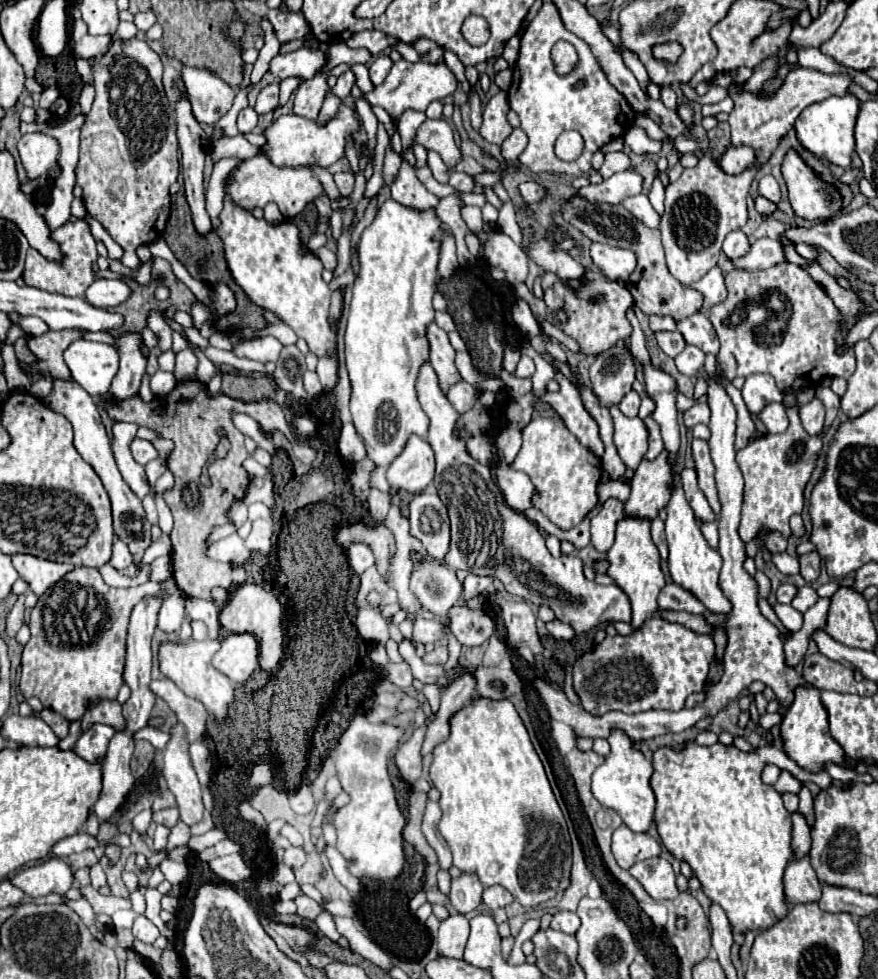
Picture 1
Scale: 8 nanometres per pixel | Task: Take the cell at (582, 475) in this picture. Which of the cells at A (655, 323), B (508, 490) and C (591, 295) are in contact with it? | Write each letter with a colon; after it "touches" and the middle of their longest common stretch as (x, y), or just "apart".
A: apart
B: touches (530, 479)
C: apart

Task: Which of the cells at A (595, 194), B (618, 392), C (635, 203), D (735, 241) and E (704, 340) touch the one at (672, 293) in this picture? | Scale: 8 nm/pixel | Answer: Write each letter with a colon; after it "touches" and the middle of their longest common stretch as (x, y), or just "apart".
A: touches (595, 203)
B: apart
C: touches (638, 219)
D: apart
E: touches (688, 317)

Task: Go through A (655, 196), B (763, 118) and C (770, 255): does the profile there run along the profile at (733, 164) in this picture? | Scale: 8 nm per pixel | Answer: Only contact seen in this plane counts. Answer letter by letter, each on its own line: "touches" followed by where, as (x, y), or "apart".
A: apart
B: touches (752, 147)
C: apart

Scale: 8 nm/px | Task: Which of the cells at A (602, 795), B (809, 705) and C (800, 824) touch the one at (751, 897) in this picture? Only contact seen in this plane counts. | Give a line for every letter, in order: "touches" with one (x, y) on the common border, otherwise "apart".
A: touches (653, 790)
B: touches (798, 763)
C: touches (791, 837)

